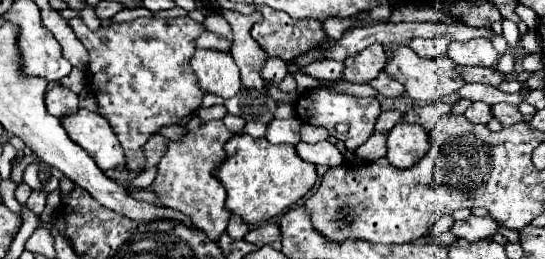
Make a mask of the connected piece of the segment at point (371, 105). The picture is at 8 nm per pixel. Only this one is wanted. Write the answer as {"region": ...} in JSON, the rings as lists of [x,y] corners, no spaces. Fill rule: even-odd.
{"region":[[[318,87],[318,89],[310,89],[302,95],[298,95],[298,99],[294,101],[294,115],[302,121],[302,123],[310,123],[310,125],[320,125],[326,127],[330,131],[330,135],[334,135],[338,141],[342,141],[346,145],[348,151],[354,151],[356,147],[360,147],[374,131],[376,119],[380,115],[380,103],[376,97],[352,97],[346,93],[336,93],[334,89],[326,89],[326,87]],[[338,123],[346,123],[350,127],[350,131],[346,135],[340,135],[334,127]]]}

